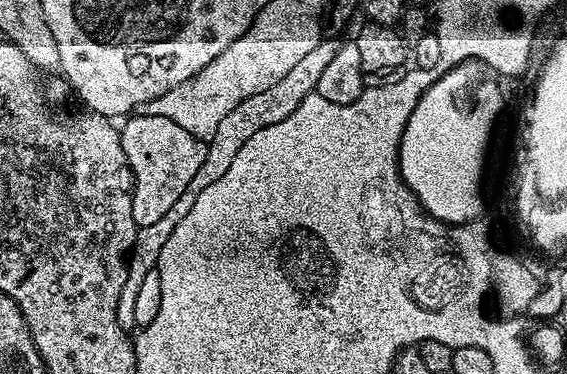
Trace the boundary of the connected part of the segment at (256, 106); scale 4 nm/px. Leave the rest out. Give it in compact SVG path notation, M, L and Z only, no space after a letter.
M325 37L318 44L318 48L314 48L303 60L298 60L298 64L294 64L294 68L290 68L290 72L286 72L286 76L282 76L282 80L270 84L270 88L265 88L264 91L257 92L254 96L246 96L246 100L242 100L242 104L238 104L238 108L231 110L222 119L222 124L218 124L218 132L214 132L214 136L207 139L206 160L202 160L202 168L198 168L194 180L190 180L190 188L186 192L182 192L182 196L178 196L177 202L170 208L170 212L166 212L166 216L160 217L155 224L146 224L137 229L132 252L128 258L126 284L122 284L122 292L118 296L118 324L123 330L132 332L137 329L134 320L134 304L138 300L142 280L146 277L146 272L156 269L158 256L162 256L162 247L166 245L166 240L170 240L170 235L174 233L174 228L178 228L178 224L186 216L186 212L190 212L190 208L194 208L196 194L206 184L218 180L218 176L222 176L226 172L226 168L230 168L230 160L234 160L234 156L238 156L238 148L242 148L242 144L246 144L246 140L250 140L250 136L254 136L254 132L258 132L262 128L270 128L270 124L278 124L278 120L286 120L286 116L290 116L290 112L294 112L294 108L298 108L298 104L302 104L302 100L306 100L306 96L314 93L318 79L330 64L330 59L337 54L340 44L339 37Z

